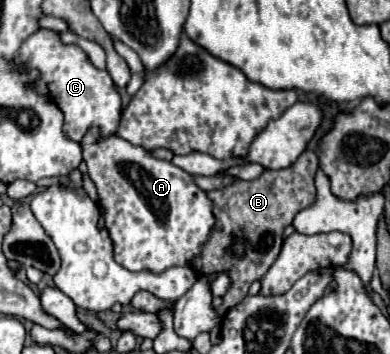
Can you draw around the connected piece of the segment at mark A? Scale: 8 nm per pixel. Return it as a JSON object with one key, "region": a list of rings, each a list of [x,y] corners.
{"region":[[[86,131],[80,147],[82,157],[88,165],[88,175],[98,191],[96,205],[102,211],[106,229],[114,243],[116,263],[134,273],[138,271],[162,273],[168,267],[192,267],[192,261],[198,255],[202,255],[202,245],[208,243],[210,233],[214,231],[216,225],[214,203],[208,197],[208,193],[196,185],[194,177],[184,169],[176,167],[174,163],[154,157],[152,151],[126,143],[126,139],[118,137],[116,133],[102,139],[98,131]]]}

